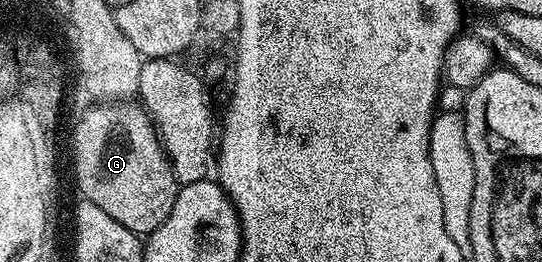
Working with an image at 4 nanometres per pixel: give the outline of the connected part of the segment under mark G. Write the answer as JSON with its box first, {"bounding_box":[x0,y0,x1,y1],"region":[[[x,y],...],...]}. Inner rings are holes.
{"bounding_box":[77,100,180,235],"region":[[[134,100],[131,106],[107,106],[106,108],[97,109],[86,117],[82,125],[79,125],[77,136],[78,177],[81,177],[82,189],[86,190],[86,193],[94,198],[96,207],[100,207],[100,211],[105,211],[107,215],[112,215],[112,219],[116,219],[116,223],[124,223],[124,227],[128,227],[128,231],[139,235],[149,235],[152,231],[156,231],[156,227],[160,227],[160,223],[164,223],[168,219],[168,211],[172,211],[172,203],[176,203],[176,195],[180,186],[176,175],[172,171],[170,161],[166,157],[166,148],[162,145],[161,137],[158,136],[154,119],[147,111],[146,106]]]}

